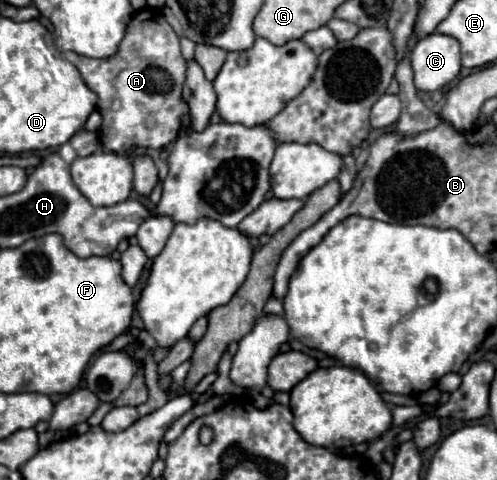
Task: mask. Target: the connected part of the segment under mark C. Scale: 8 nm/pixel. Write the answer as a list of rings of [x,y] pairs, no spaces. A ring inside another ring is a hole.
[[[432,33],[416,43],[410,63],[416,89],[436,91],[458,77],[462,69],[460,43],[454,37]]]

